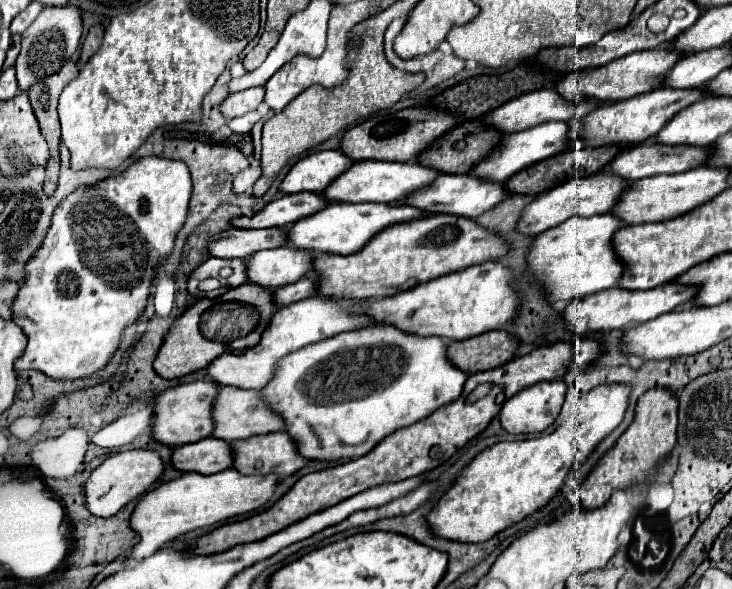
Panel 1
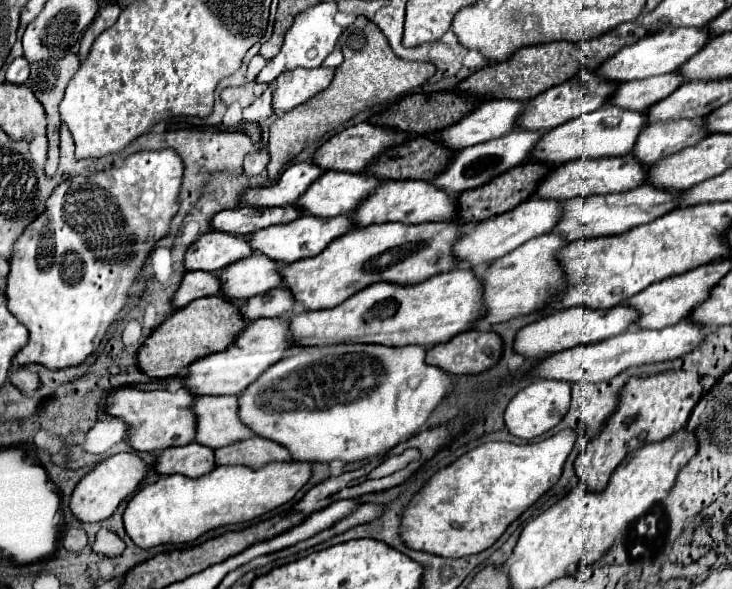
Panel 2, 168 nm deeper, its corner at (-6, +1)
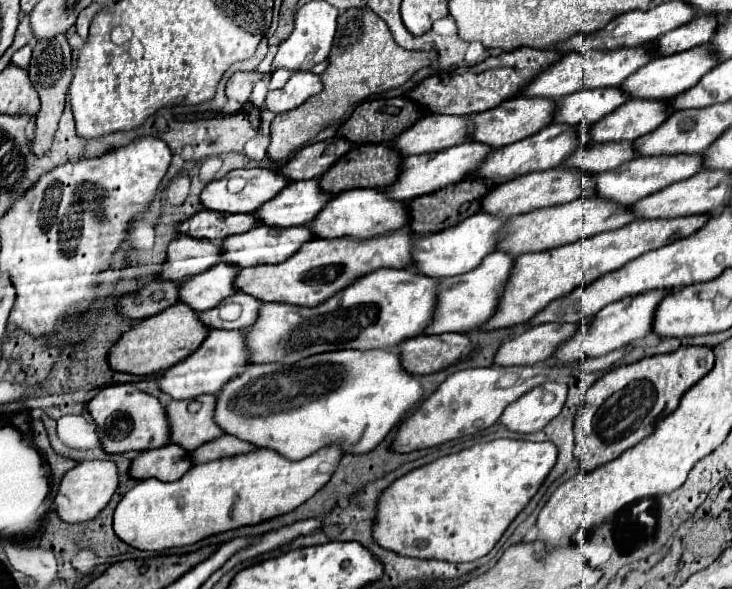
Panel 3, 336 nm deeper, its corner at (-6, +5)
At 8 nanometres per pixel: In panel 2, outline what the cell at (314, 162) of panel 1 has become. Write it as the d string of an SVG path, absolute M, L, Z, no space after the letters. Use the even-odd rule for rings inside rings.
M313 161L295 163L285 169L285 173L279 177L277 183L273 183L271 187L249 189L241 201L255 207L293 205L309 189L309 185L313 185L323 173L325 169L321 169Z

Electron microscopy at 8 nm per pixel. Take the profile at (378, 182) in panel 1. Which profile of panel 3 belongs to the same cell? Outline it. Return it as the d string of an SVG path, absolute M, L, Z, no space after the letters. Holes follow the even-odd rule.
M317 179L295 181L279 191L271 203L259 207L259 211L253 211L253 215L261 225L297 227L311 223L321 207L329 201L331 195L325 195L321 191Z

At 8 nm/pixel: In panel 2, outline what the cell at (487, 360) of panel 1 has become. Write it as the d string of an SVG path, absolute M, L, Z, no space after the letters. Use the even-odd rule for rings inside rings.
M465 331L455 339L435 345L427 353L427 363L453 375L477 375L501 361L503 341L493 331Z

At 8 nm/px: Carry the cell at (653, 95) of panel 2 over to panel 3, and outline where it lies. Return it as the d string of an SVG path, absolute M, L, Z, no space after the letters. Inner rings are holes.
M617 87L571 93L559 99L559 115L551 123L595 123L627 101L629 97Z

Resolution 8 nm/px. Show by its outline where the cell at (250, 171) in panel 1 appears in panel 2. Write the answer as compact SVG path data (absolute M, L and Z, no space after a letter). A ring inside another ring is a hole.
M261 149L261 151L249 153L245 157L245 167L243 169L245 169L247 175L255 177L255 175L261 175L265 171L267 163L269 163L269 153L267 153L267 149Z

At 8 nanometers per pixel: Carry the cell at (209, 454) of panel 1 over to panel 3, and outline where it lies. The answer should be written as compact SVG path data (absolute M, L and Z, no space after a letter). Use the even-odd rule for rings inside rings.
M163 445L159 449L141 451L129 467L129 477L143 479L159 479L159 481L177 481L191 469L189 453L179 445Z

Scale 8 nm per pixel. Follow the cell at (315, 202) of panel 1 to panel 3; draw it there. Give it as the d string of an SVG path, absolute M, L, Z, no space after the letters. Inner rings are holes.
M203 209L203 211L191 215L189 219L181 221L177 225L177 231L181 235L191 235L193 239L223 241L225 237L235 235L235 233L245 233L255 225L259 225L259 223L249 213L233 215L233 213L217 213L217 211Z

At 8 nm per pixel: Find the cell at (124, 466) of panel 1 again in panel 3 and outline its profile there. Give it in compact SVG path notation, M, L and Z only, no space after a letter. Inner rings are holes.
M83 461L65 473L59 491L53 499L59 519L67 523L81 523L93 519L117 491L117 467L113 461Z

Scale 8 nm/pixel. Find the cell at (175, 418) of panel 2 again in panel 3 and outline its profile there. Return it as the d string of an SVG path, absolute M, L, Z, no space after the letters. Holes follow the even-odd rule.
M131 383L127 385L109 385L103 387L89 403L87 411L99 427L101 447L109 455L121 455L129 451L145 451L167 445L169 441L169 423L163 405L153 395L143 391L133 391Z

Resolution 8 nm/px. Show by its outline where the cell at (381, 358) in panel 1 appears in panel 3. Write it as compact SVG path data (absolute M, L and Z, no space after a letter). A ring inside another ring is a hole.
M373 349L373 351L331 351L331 353L321 353L321 355L313 355L307 357L295 365L249 365L247 371L243 371L243 375L237 375L235 379L231 379L231 383L227 383L227 387L223 387L223 391L217 393L217 401L215 401L215 423L219 423L219 427L223 427L223 433L227 435L235 435L243 441L253 443L255 447L263 447L263 449L273 449L281 455L285 455L287 459L299 461L303 457L309 457L311 453L315 453L317 449L331 445L331 443L341 443L345 453L367 453L373 447L377 447L379 441L383 441L383 437L401 423L401 419L409 413L411 407L415 407L421 401L421 385L419 379L407 371L403 371L401 367L401 359L397 353L387 351L387 349Z

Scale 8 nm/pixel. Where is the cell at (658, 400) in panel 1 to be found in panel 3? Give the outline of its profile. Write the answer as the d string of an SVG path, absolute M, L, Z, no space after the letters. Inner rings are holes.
M681 347L673 353L643 357L641 361L619 365L591 385L587 399L575 419L575 459L583 471L597 469L625 449L653 433L659 419L679 407L683 393L713 369L713 351L709 347Z

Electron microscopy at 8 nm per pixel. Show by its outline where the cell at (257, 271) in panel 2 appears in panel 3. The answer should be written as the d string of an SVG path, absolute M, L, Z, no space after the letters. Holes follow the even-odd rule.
M215 263L211 271L203 271L203 275L193 275L179 283L179 301L191 307L193 311L201 313L215 303L221 303L227 295L237 293L233 281L239 269L227 263Z

